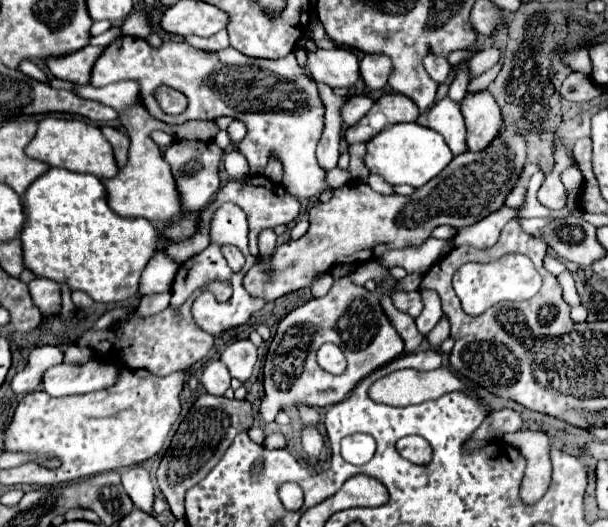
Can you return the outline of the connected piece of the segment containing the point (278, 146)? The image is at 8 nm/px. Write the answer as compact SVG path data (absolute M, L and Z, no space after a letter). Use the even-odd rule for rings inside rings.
M119 36L103 48L99 60L91 68L91 86L103 88L111 82L135 80L139 84L141 104L155 120L169 126L189 120L215 120L219 116L233 116L245 122L247 136L239 142L239 152L247 158L251 174L263 174L267 160L275 156L283 164L281 184L295 198L311 198L327 188L325 170L315 160L315 146L323 132L325 108L319 100L317 86L303 74L295 60L295 52L283 60L249 58L233 48L219 52L205 52L187 42L165 42L153 48L143 38ZM171 86L181 90L189 106L179 116L167 116L155 104L155 88Z

